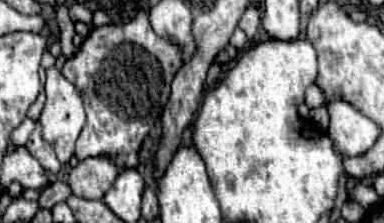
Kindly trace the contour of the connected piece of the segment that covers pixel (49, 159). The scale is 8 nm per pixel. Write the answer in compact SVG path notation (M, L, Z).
M37 123L35 131L31 133L31 137L29 137L29 141L27 141L27 147L29 147L29 151L37 157L37 161L41 163L41 167L43 167L47 173L59 173L59 171L61 171L61 163L59 163L59 159L57 159L57 155L55 155L55 151L53 151L53 147L41 139L39 129L41 129L41 125Z

